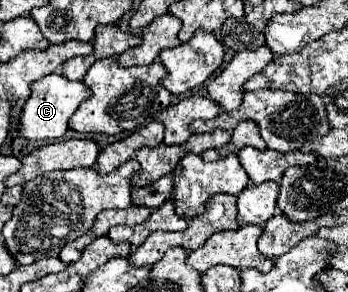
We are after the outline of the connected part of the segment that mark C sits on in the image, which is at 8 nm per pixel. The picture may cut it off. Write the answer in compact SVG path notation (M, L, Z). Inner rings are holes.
M51 73L39 81L31 83L31 95L25 101L19 115L19 137L29 141L45 141L59 139L67 131L69 117L77 111L77 107L89 99L89 89L81 81L69 81L61 73Z

